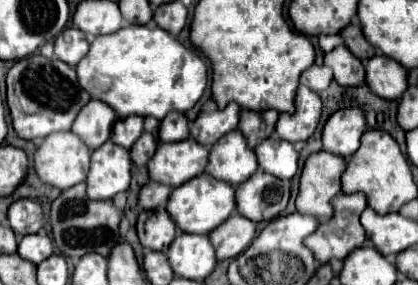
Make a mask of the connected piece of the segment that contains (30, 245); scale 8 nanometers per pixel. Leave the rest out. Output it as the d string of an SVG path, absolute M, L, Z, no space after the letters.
M44 232L26 234L18 244L18 256L22 256L22 260L30 260L32 264L44 262L50 254L52 254L52 240Z

